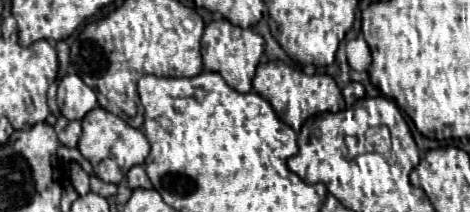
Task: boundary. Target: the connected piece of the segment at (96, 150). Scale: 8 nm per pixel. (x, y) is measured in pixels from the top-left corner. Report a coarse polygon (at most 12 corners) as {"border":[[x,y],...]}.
{"border":[[94,108],[78,150],[98,178],[120,184],[144,164],[142,130]]}

